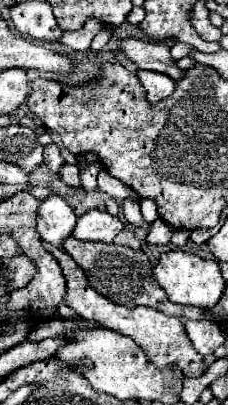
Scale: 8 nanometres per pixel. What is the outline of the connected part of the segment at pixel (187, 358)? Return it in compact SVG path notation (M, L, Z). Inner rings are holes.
M42 241L44 249L48 249L54 259L60 263L62 267L62 273L66 277L66 283L68 283L68 291L66 291L66 297L64 297L64 303L68 307L72 307L82 319L88 319L88 321L98 321L102 327L106 329L114 329L122 335L128 335L132 337L142 349L144 353L148 355L148 359L154 363L154 365L172 365L176 363L186 377L198 377L206 371L206 367L202 365L202 355L192 347L186 331L184 331L184 325L178 317L168 317L152 307L134 307L134 309L128 309L124 305L116 305L108 299L104 299L104 295L96 293L90 285L88 285L88 279L84 277L84 271L80 269L80 265L76 265L72 261L72 257L68 257L66 251L62 249L56 249L54 245L48 245L46 241Z

